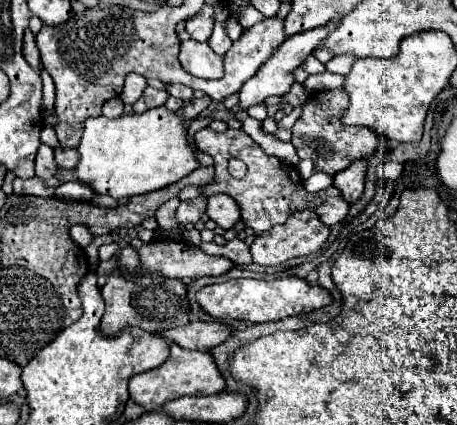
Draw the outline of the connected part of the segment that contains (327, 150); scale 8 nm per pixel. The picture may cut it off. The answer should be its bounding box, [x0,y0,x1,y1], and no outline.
[291,88,389,176]

